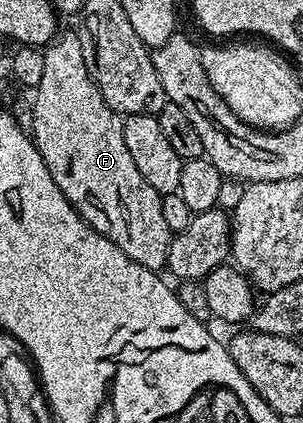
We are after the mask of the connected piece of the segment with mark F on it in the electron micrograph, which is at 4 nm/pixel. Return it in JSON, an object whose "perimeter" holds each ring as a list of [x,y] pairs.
{"perimeter":[[[59,32],[54,35],[54,39],[46,43],[42,50],[42,55],[44,56],[44,73],[40,75],[40,84],[33,91],[34,130],[32,129],[32,137],[34,144],[37,146],[40,156],[44,160],[44,164],[48,168],[52,180],[56,180],[60,192],[64,192],[64,196],[76,208],[78,215],[80,215],[93,230],[100,232],[100,236],[112,240],[112,244],[116,244],[116,248],[120,248],[120,252],[124,252],[124,256],[136,260],[136,264],[140,264],[144,268],[148,268],[155,272],[161,271],[168,260],[170,239],[172,237],[172,232],[168,228],[168,223],[164,220],[162,195],[156,192],[156,188],[152,188],[152,184],[148,184],[148,180],[144,180],[144,176],[140,176],[140,171],[136,169],[136,164],[132,164],[132,156],[128,152],[128,144],[124,144],[124,132],[122,131],[123,119],[115,114],[113,108],[104,100],[104,96],[100,96],[100,88],[94,83],[92,70],[88,65],[87,51],[86,54],[82,51],[83,39],[81,37],[79,38],[80,39],[74,34]]]}

